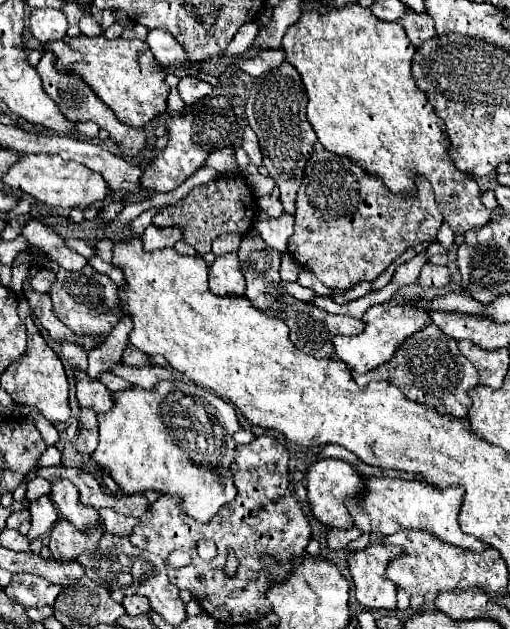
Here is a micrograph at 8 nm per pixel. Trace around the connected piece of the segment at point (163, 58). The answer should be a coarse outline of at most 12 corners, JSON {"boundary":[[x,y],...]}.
{"boundary":[[151,28],[147,44],[161,66],[185,66],[187,54],[167,30]]}

